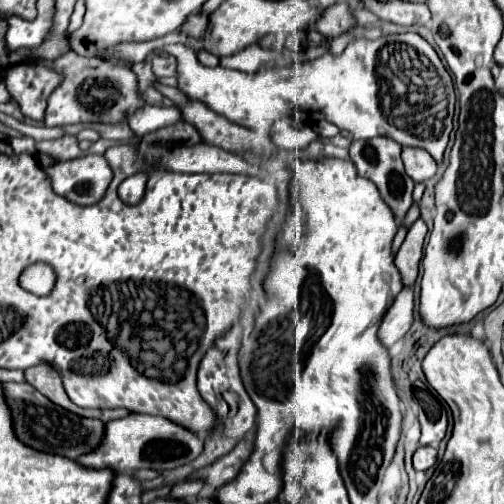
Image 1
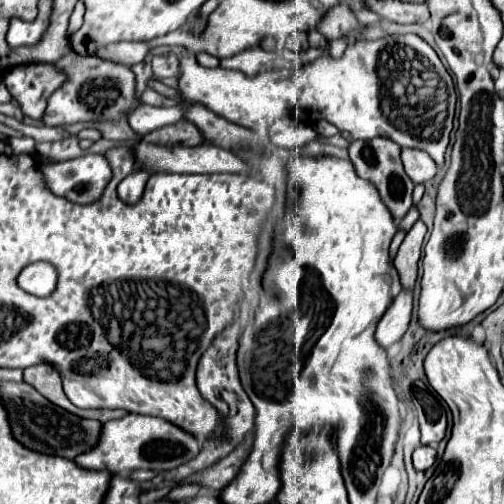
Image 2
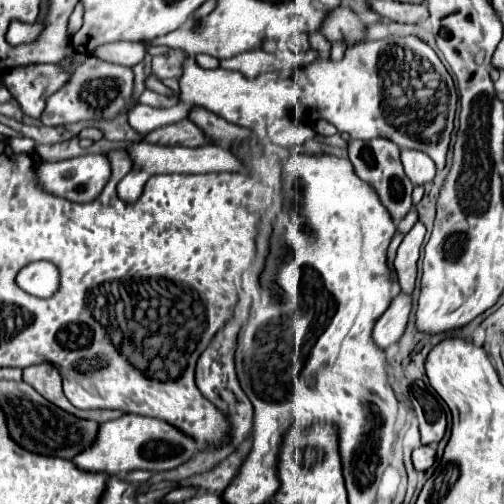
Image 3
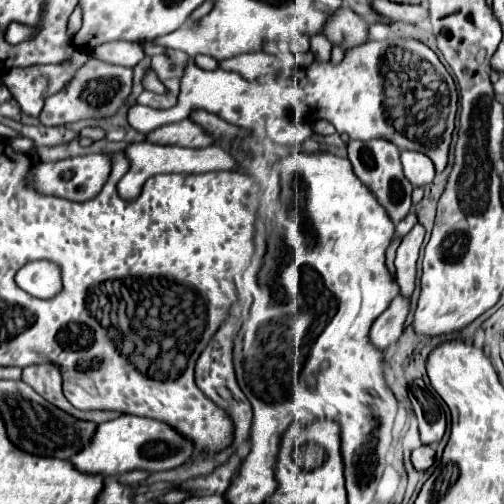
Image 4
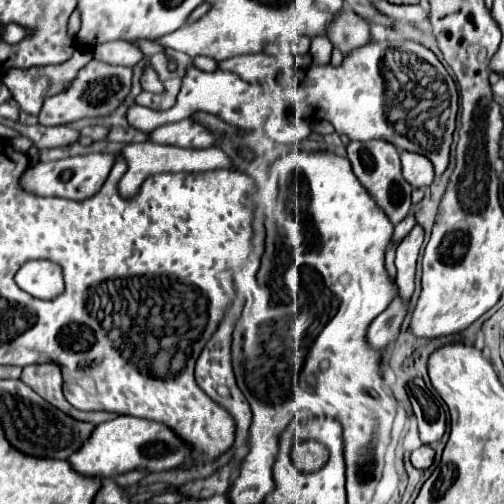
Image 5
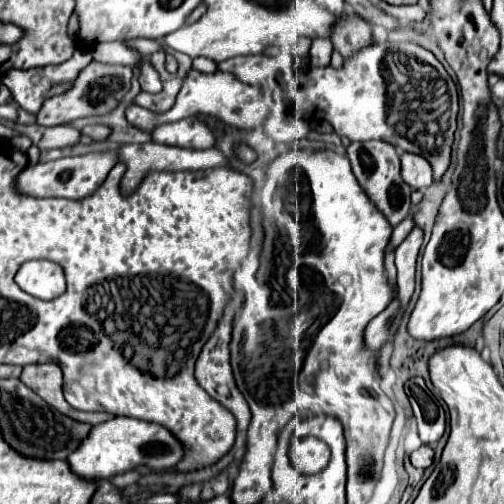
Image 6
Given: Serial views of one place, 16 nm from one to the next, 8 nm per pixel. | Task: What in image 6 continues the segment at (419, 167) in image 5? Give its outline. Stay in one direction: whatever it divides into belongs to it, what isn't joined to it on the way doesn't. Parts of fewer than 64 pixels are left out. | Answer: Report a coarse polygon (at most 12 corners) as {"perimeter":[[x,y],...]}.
{"perimeter":[[404,152],[402,178],[412,190],[432,184],[432,166],[424,156]]}

